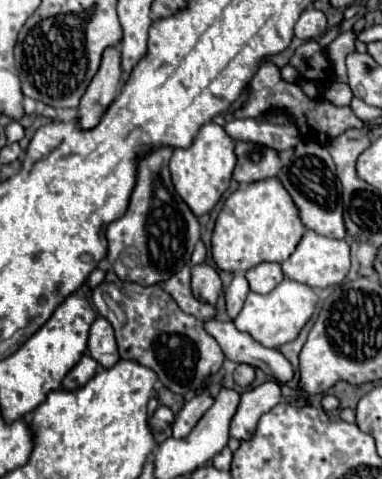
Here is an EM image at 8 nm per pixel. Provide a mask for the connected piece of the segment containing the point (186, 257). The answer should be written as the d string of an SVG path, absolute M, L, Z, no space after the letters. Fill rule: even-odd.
M158 148L156 152L150 152L146 158L138 164L138 182L130 198L130 206L126 214L120 220L114 220L108 230L108 260L118 274L120 280L134 282L140 286L154 286L160 282L170 280L176 272L180 272L186 264L190 264L190 256L194 252L194 244L200 240L200 222L192 214L192 210L186 206L186 202L174 192L168 162L172 156L172 148Z

